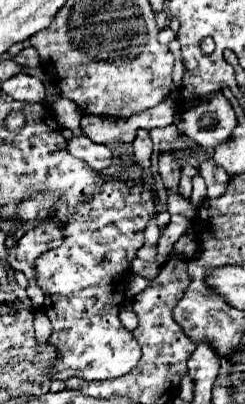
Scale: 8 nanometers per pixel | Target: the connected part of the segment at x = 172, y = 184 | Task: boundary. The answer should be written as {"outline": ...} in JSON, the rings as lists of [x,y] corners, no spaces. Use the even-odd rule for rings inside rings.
{"outline":[[[166,151],[166,153],[162,153],[160,155],[160,177],[162,177],[162,181],[164,181],[164,185],[166,185],[166,189],[170,191],[170,193],[176,193],[178,195],[178,179],[180,179],[180,165],[176,163],[176,159],[170,155],[170,151]]]}

